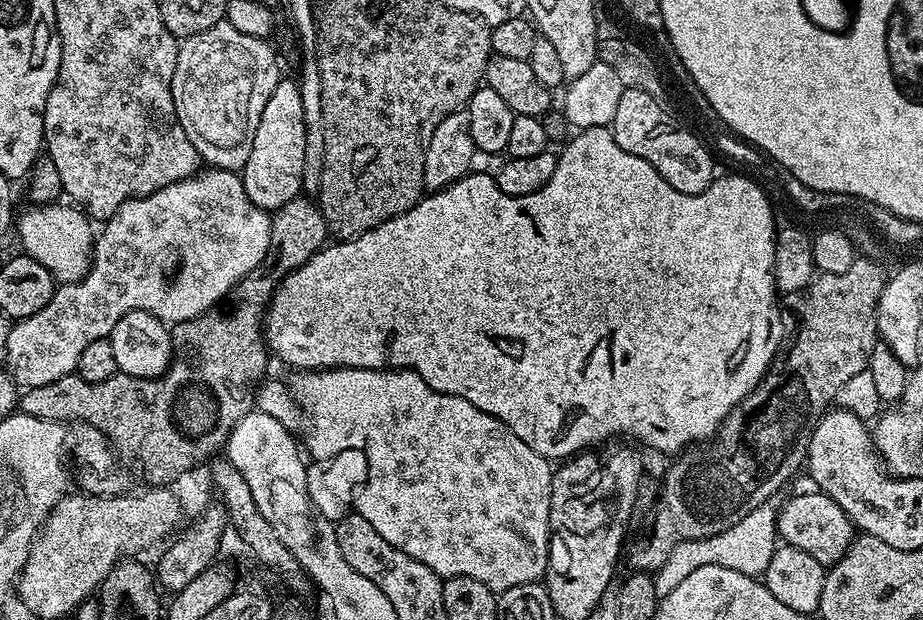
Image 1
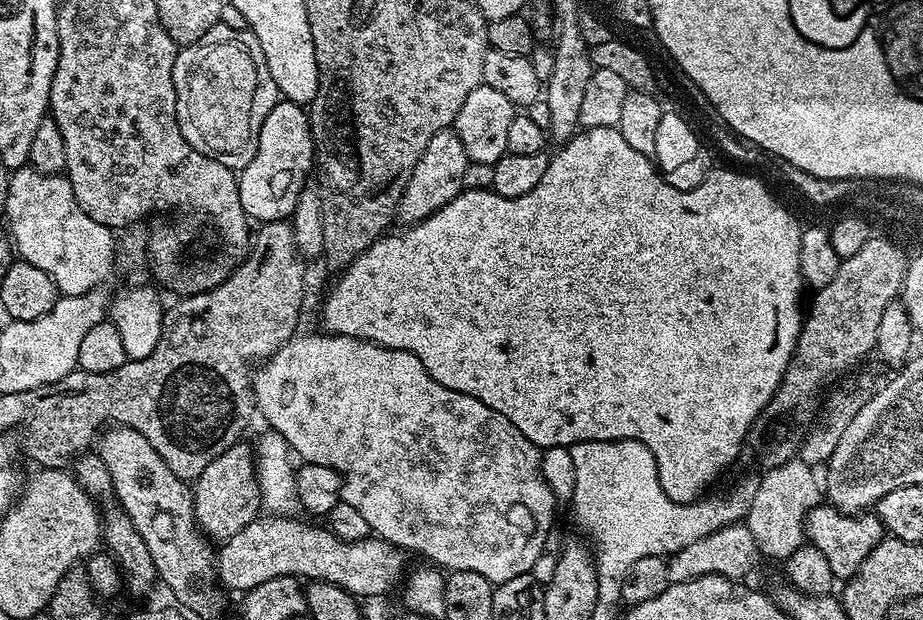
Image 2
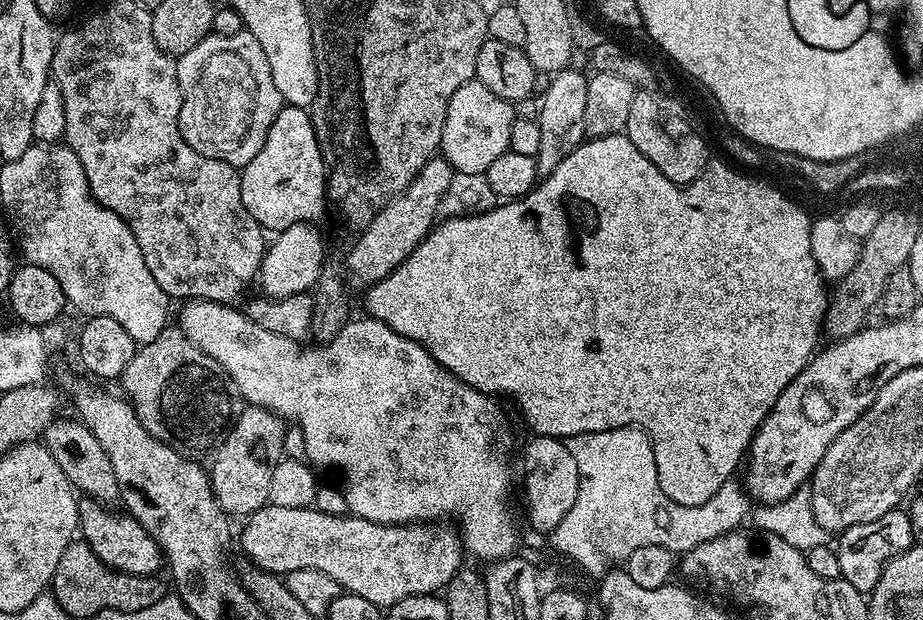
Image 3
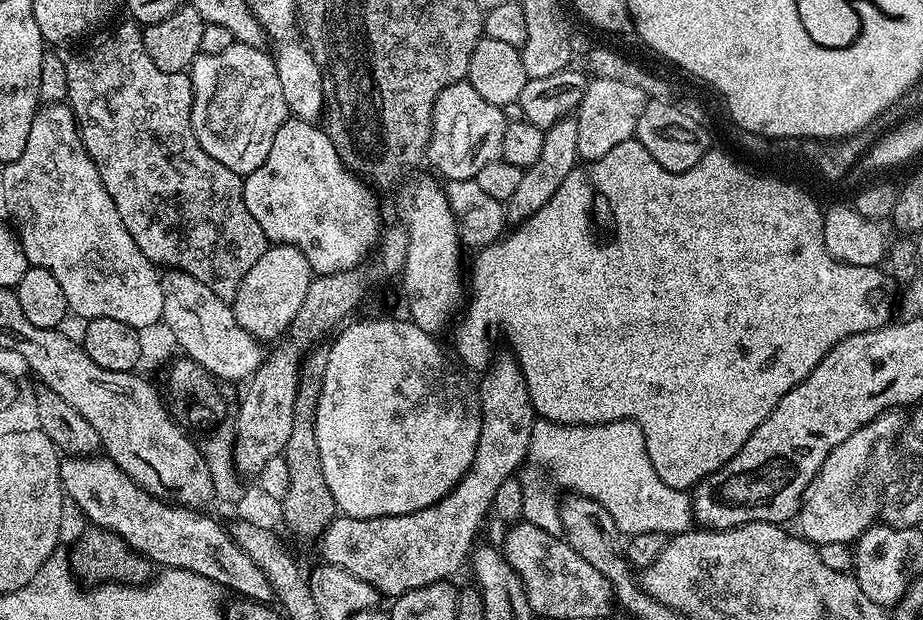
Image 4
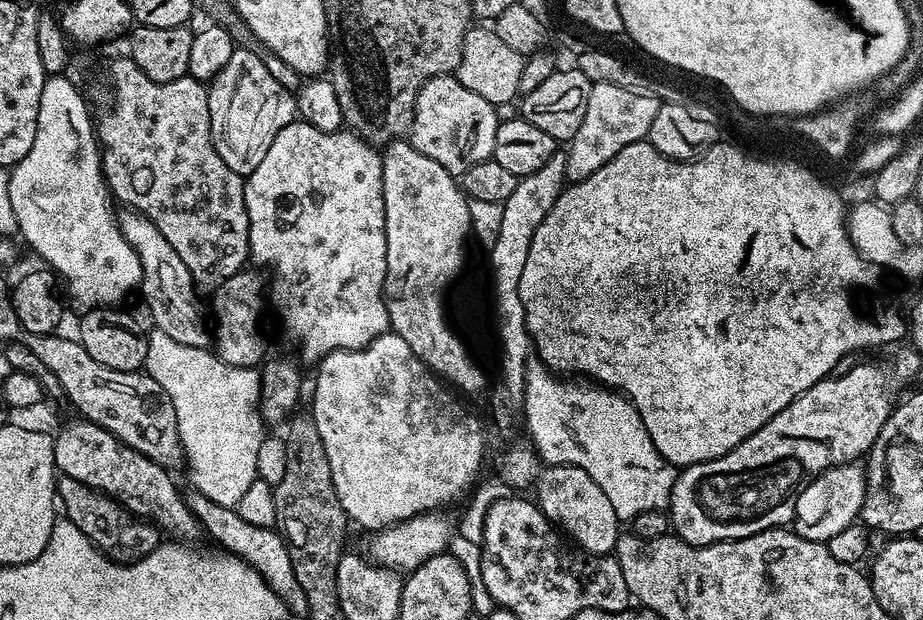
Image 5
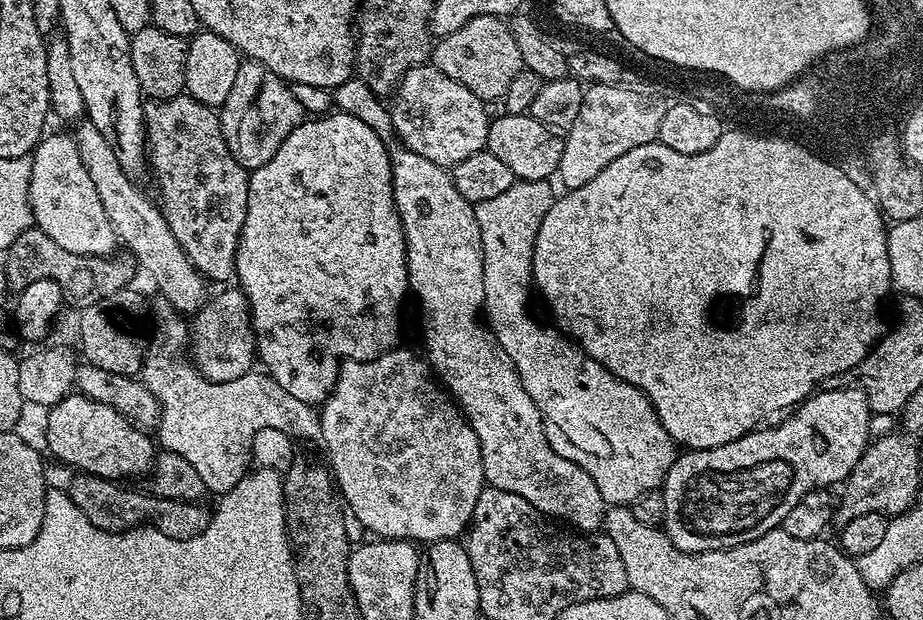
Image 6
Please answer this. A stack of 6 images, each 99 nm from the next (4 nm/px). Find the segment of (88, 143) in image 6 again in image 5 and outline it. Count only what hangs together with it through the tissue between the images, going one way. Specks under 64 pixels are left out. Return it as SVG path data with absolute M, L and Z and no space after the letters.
M124 210L119 213L120 229L130 242L134 254L138 254L138 262L142 262L142 274L139 291L144 292L144 300L148 303L148 312L152 315L154 328L165 334L170 334L176 342L185 346L208 348L210 344L210 324L204 321L206 308L200 305L196 297L198 285L193 280L190 270L186 270L186 262L178 258L174 246L162 238L154 222L146 218L141 212Z

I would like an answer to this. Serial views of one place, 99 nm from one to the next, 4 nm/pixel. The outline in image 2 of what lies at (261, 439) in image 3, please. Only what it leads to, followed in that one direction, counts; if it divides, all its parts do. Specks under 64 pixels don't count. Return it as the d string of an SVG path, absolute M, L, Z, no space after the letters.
M238 442L230 446L194 482L192 501L196 522L209 541L223 542L238 534L243 527L261 515L260 483L256 480L256 462L251 443Z

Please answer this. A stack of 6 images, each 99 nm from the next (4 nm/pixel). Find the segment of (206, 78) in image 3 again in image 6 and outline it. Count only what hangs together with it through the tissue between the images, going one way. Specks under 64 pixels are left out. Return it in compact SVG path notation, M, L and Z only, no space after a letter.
M245 59L238 70L238 78L234 78L234 86L230 90L226 102L218 109L222 134L226 138L226 146L230 146L230 154L238 163L249 170L262 166L274 158L278 146L286 142L288 135L302 122L300 103L294 98L291 87L278 74L274 74L257 60Z

